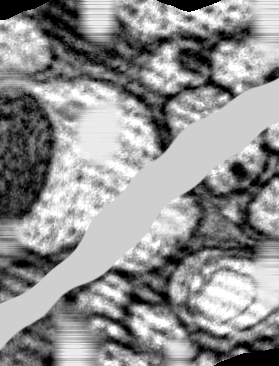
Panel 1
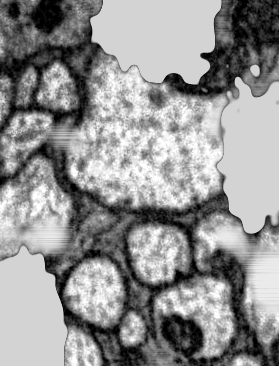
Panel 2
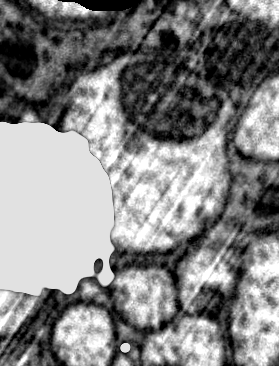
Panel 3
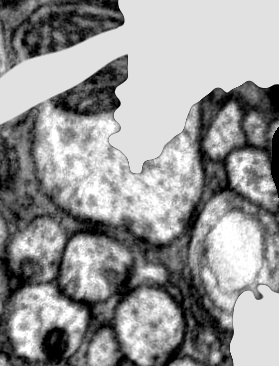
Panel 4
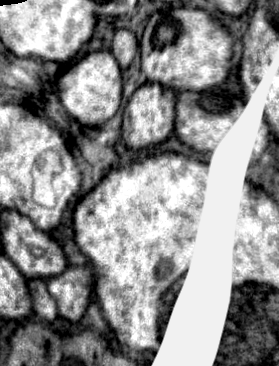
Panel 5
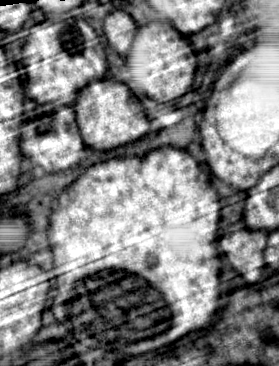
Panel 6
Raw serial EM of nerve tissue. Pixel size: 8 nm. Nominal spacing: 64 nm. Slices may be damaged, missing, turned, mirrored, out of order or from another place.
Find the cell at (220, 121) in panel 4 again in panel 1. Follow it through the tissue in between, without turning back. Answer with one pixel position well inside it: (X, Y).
(109, 294)

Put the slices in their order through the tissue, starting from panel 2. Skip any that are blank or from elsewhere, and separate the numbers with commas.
2, 5, 3, 6, 4, 1

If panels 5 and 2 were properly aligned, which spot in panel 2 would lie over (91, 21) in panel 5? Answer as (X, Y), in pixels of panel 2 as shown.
(100, 363)

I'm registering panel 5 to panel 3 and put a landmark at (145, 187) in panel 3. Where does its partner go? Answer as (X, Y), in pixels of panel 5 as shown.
(169, 222)

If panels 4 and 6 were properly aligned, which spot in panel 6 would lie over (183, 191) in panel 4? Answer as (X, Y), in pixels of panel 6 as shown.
(196, 198)

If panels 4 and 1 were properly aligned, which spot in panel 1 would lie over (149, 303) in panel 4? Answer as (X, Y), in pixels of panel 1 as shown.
(263, 210)

